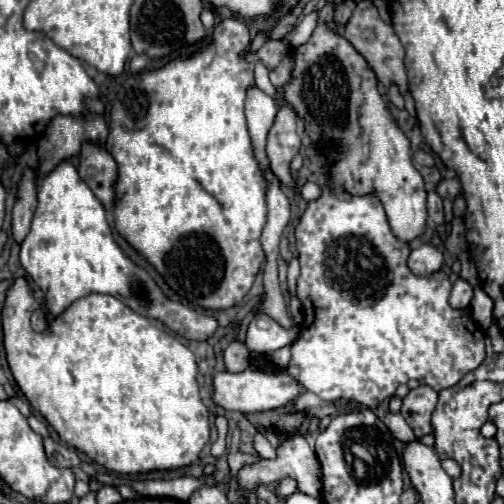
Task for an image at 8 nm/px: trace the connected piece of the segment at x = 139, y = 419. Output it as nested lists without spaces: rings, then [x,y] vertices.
[[[18,278],[8,290],[2,310],[4,348],[20,390],[32,408],[58,432],[62,442],[118,474],[178,470],[198,460],[210,440],[210,412],[200,398],[194,354],[180,340],[148,318],[132,312],[120,300],[104,294],[90,294],[76,300],[52,320],[46,334],[30,326],[30,314],[38,308],[40,302],[30,294],[26,278]]]

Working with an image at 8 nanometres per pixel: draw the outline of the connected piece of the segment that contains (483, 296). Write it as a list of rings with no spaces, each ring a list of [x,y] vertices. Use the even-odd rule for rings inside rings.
[[[480,286],[474,288],[474,296],[472,296],[472,302],[470,302],[470,312],[472,312],[472,318],[480,324],[482,330],[488,330],[490,324],[494,322],[492,308],[494,308],[494,304],[492,304],[490,296]]]

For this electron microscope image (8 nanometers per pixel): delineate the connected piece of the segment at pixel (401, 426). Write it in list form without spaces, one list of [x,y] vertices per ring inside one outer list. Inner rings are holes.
[[[386,414],[386,418],[384,418],[384,424],[392,430],[392,434],[398,438],[398,440],[402,440],[402,442],[410,442],[410,440],[414,440],[414,432],[412,432],[412,428],[406,424],[406,420],[402,418],[402,414]]]

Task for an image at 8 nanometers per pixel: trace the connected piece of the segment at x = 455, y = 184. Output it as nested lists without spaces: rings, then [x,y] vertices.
[[[442,180],[438,186],[436,186],[436,192],[442,196],[442,198],[448,198],[448,200],[454,200],[460,192],[460,182],[458,180]]]

